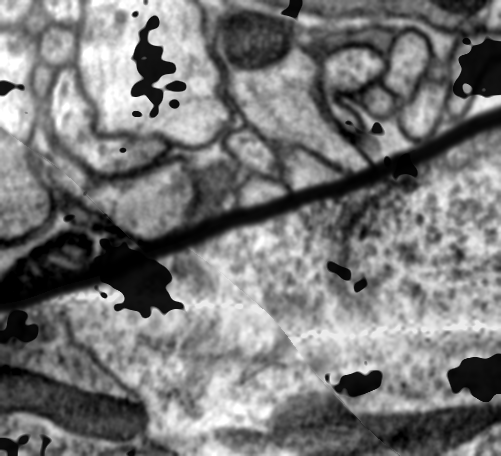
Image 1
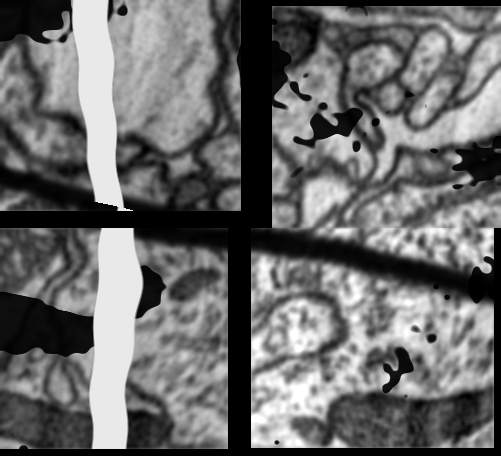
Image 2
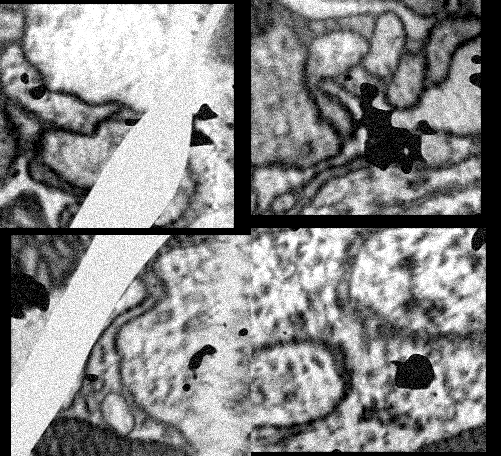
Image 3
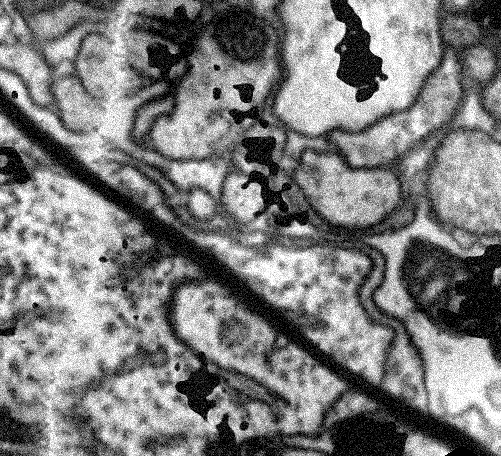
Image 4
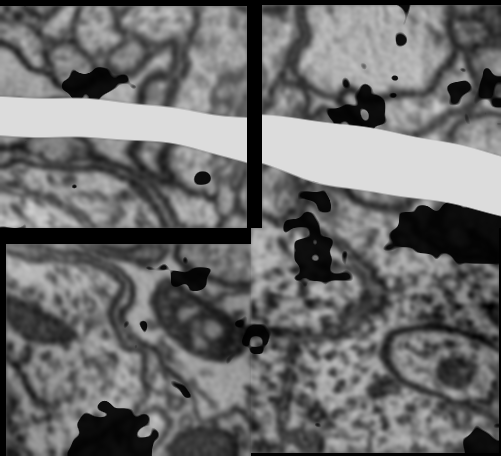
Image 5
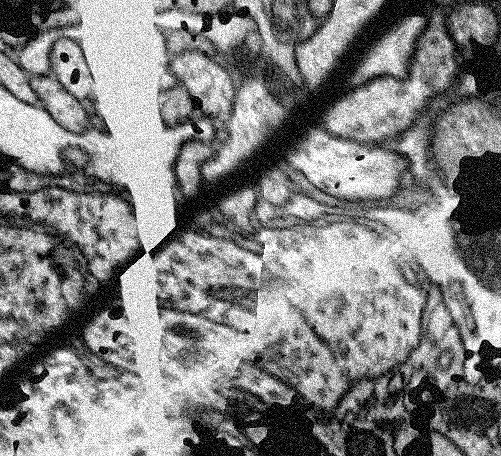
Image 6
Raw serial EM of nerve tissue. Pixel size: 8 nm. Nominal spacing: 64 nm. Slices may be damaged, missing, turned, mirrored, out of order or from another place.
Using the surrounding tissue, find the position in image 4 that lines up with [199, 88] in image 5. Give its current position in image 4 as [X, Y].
[187, 117]

